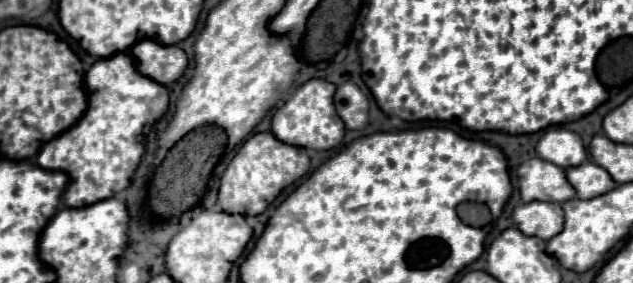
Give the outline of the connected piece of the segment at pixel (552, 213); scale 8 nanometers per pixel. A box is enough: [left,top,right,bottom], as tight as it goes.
[512,202,564,240]

